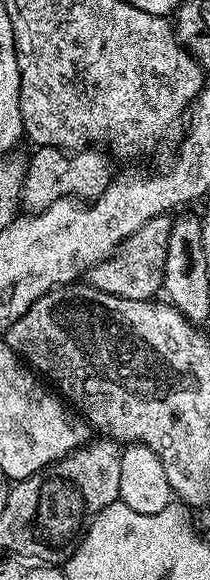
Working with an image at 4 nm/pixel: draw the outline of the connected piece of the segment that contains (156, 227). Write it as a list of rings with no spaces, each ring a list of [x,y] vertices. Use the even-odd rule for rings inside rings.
[[[165,215],[152,218],[144,226],[140,226],[140,230],[136,230],[136,234],[127,238],[107,260],[101,260],[95,268],[90,269],[90,287],[104,294],[116,294],[120,298],[154,300],[162,292],[162,283],[166,277],[164,266],[168,258],[171,225],[171,217]]]

